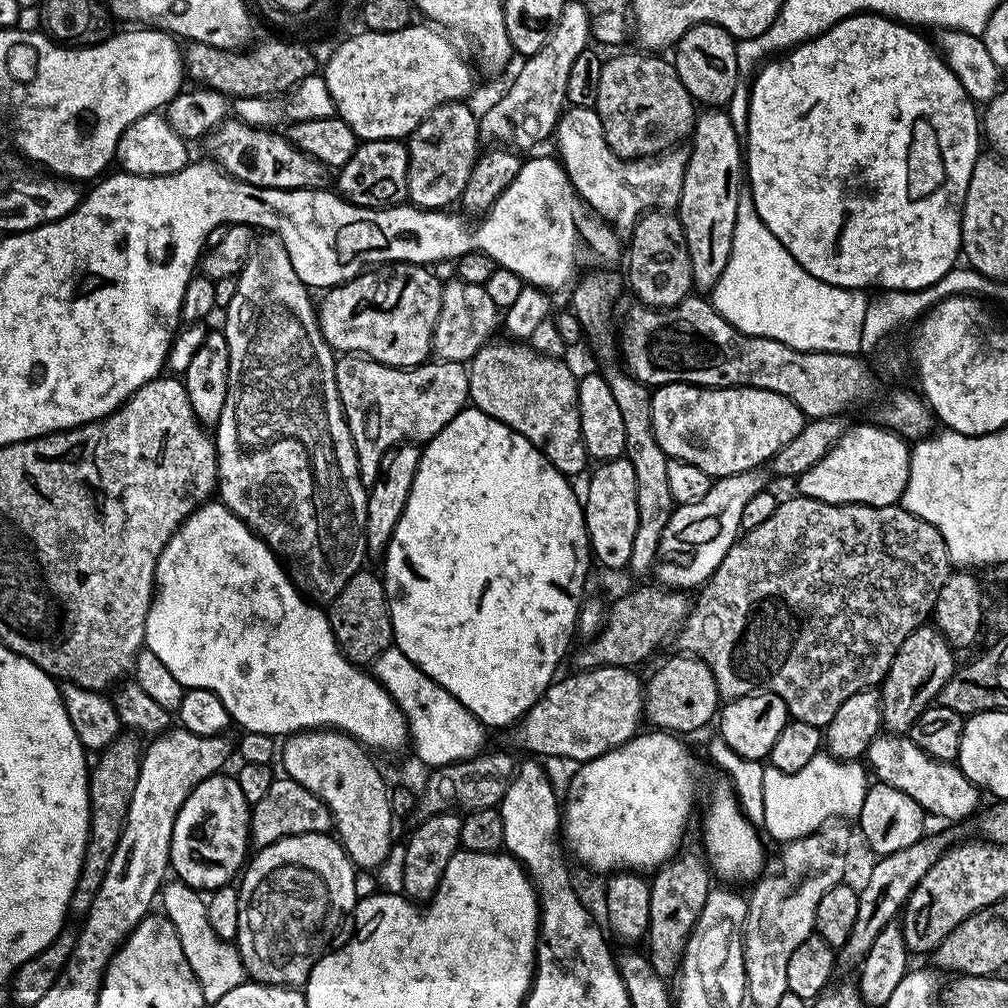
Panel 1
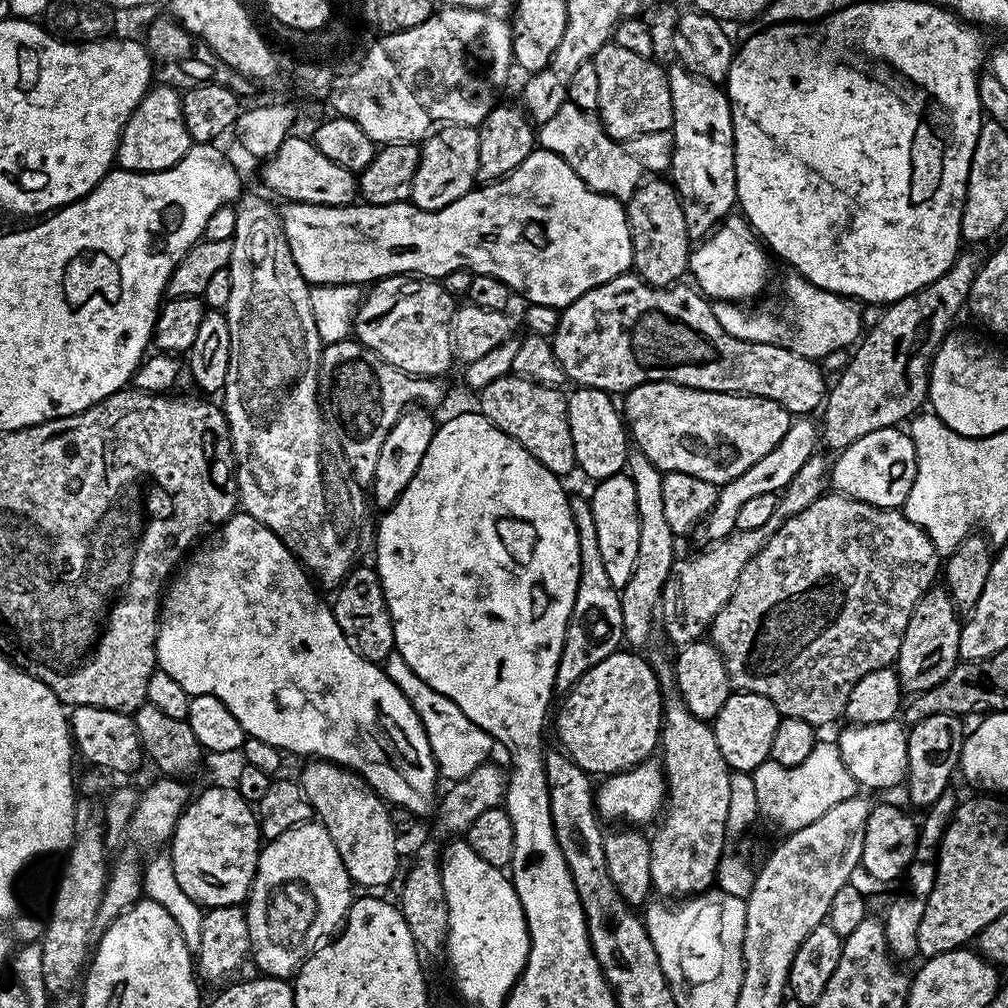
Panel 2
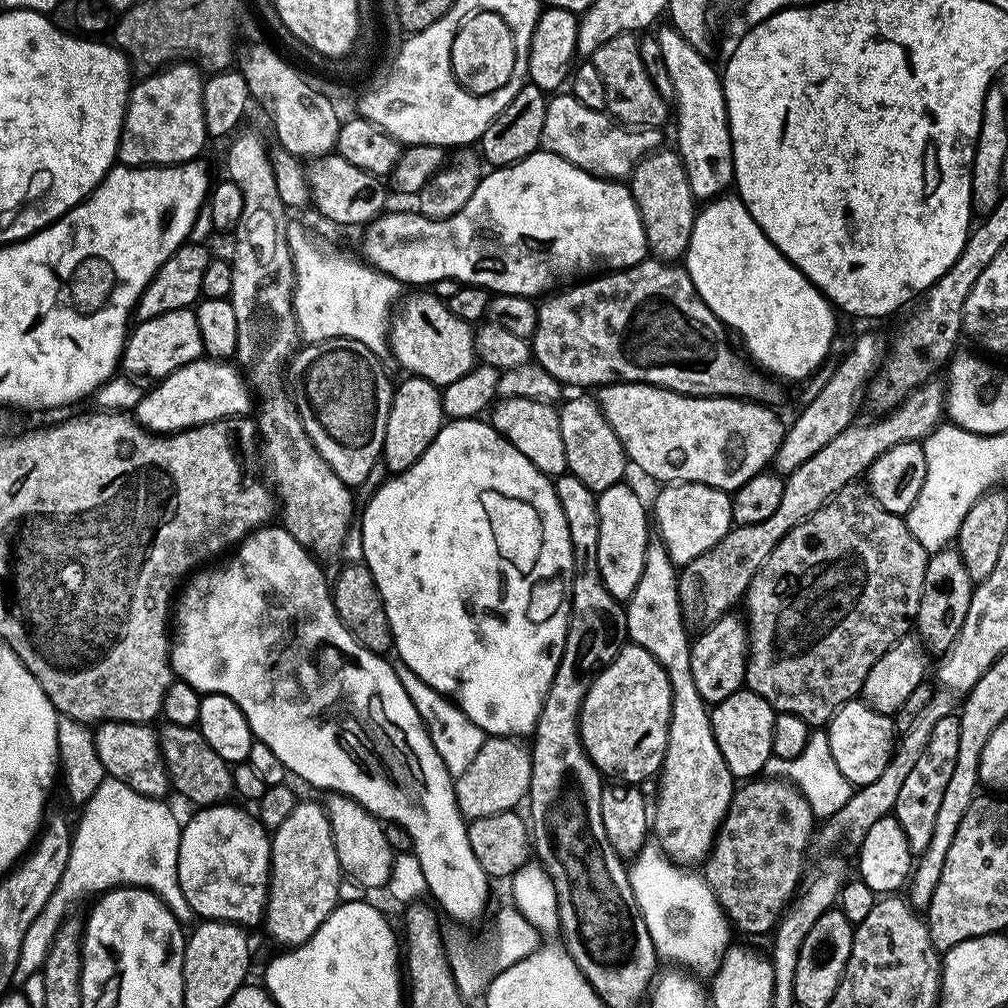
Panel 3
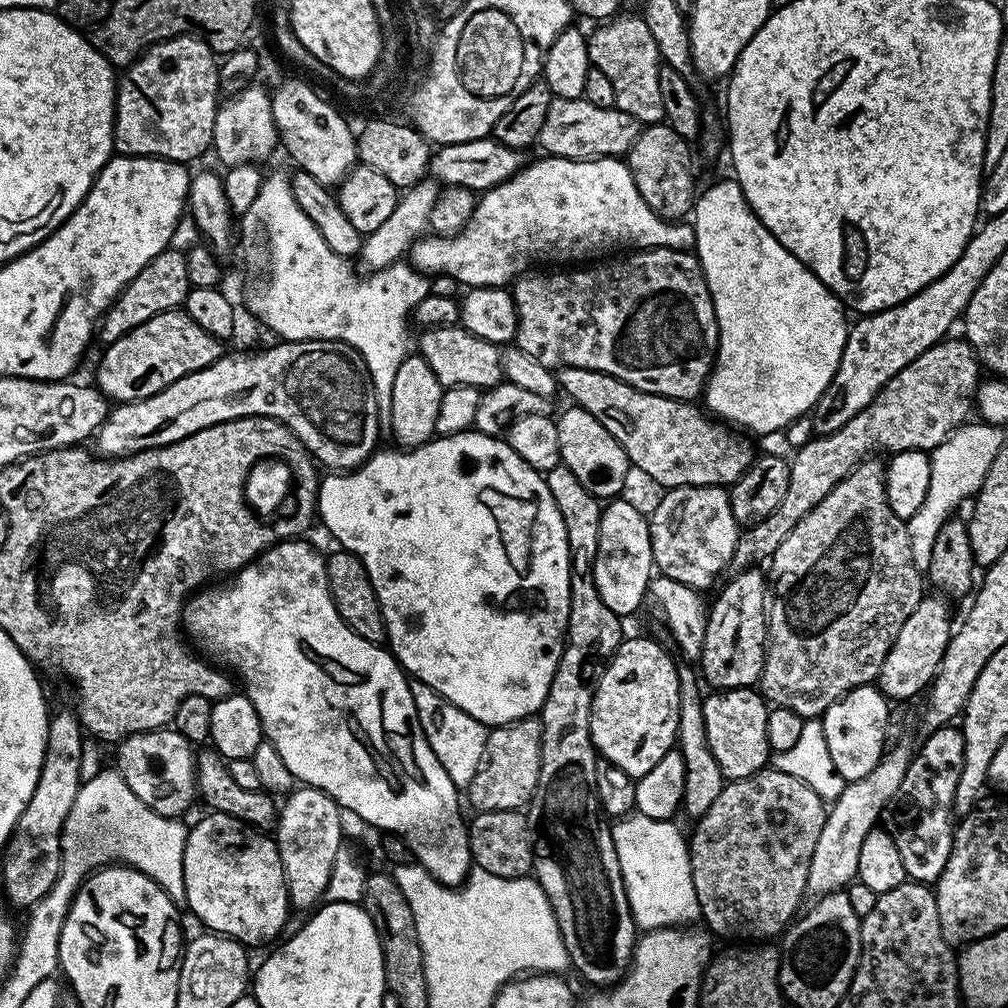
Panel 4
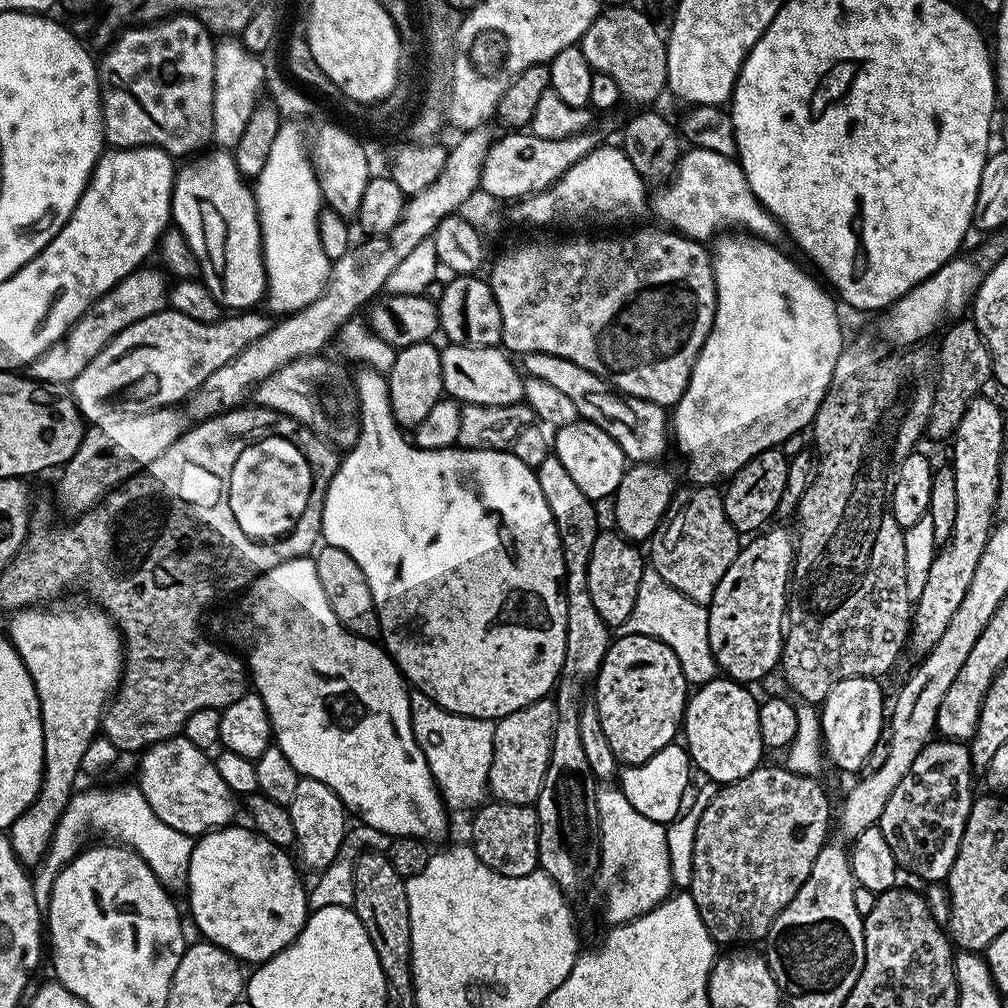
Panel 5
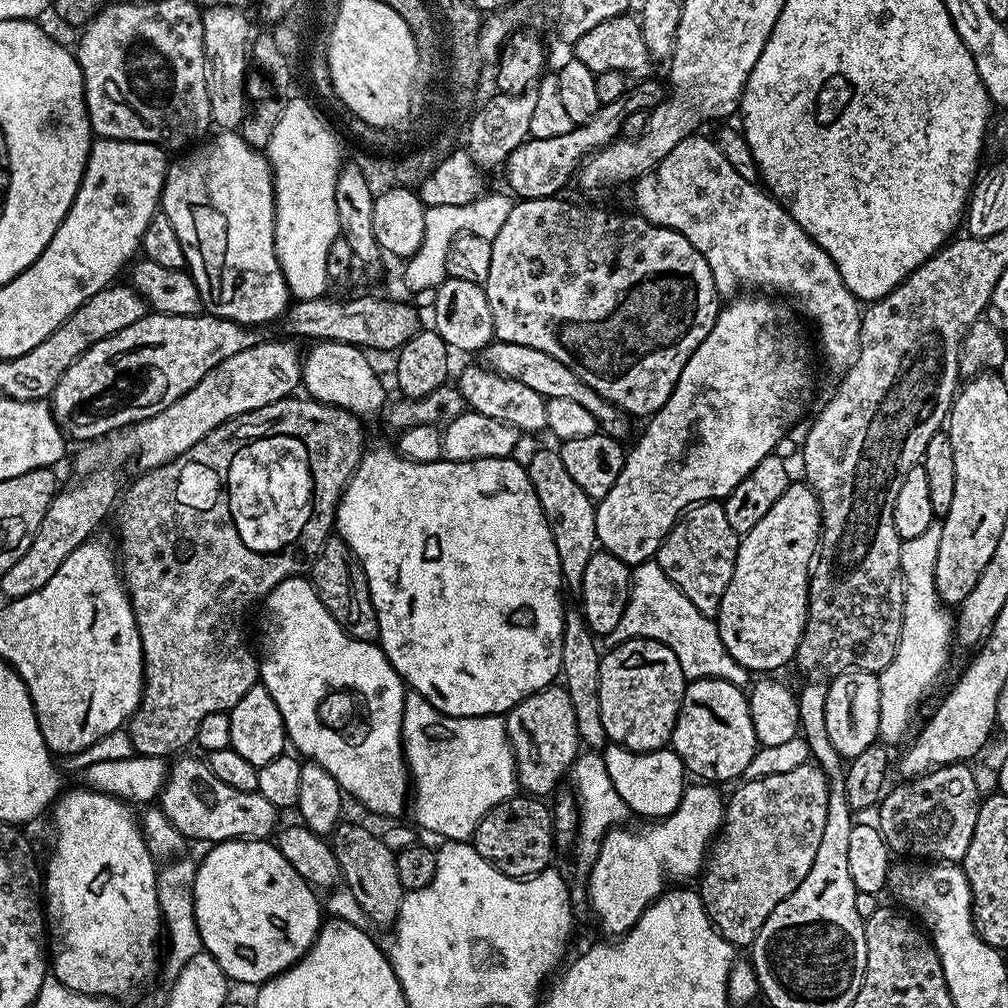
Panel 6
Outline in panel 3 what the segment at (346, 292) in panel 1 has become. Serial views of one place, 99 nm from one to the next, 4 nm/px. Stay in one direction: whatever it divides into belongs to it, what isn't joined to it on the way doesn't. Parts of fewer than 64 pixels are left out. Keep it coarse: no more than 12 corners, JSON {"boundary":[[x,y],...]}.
{"boundary":[[431,291],[403,301],[391,355],[443,386],[478,364],[473,325]]}

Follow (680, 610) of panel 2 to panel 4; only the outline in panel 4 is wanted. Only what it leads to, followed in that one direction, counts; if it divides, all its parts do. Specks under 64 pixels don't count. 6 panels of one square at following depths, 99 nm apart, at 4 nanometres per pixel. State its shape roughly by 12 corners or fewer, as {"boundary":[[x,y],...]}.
{"boundary":[[967,340],[918,354],[846,426],[790,460],[774,514],[733,569],[786,534],[870,454],[931,453],[969,419],[982,365]]}

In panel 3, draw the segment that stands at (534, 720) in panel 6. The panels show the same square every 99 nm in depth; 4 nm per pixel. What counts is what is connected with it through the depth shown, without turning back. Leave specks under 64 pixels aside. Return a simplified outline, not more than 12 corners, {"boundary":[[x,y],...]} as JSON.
{"boundary":[[488,736],[450,793],[471,822],[519,809],[532,754]]}

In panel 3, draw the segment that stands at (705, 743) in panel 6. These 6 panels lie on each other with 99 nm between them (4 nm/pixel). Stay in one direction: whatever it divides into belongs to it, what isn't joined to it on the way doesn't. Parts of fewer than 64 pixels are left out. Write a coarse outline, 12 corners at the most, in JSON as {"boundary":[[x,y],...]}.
{"boundary":[[741,690],[711,714],[733,777],[759,777],[773,757],[777,713]]}

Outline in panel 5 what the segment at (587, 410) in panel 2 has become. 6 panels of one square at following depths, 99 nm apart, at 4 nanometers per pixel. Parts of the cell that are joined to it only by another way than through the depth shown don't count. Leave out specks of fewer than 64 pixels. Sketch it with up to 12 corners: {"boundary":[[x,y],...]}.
{"boundary":[[589,420],[555,429],[554,455],[594,502],[615,497],[622,446]]}

